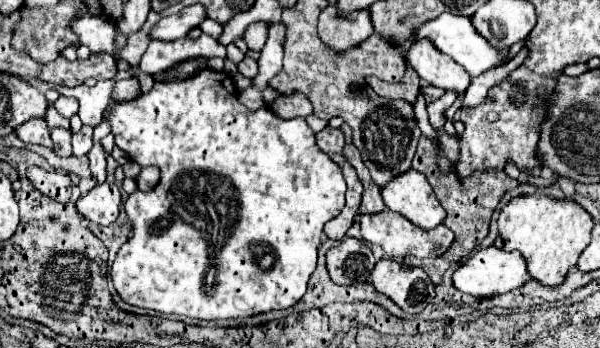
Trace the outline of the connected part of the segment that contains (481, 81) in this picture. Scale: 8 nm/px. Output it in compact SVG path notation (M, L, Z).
M523 47L515 58L508 63L472 78L472 84L467 89L461 108L476 107L481 104L486 99L488 90L506 79L512 71L517 69L528 56L528 53L528 49Z

